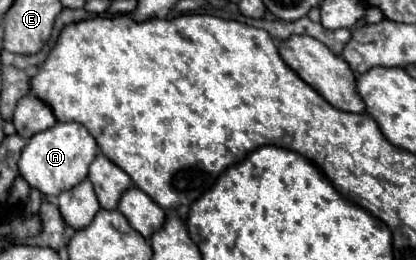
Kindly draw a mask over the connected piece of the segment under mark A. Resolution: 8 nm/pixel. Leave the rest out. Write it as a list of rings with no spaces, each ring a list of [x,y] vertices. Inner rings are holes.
[[[55,123],[51,129],[33,135],[21,151],[19,173],[29,183],[29,187],[41,191],[45,197],[57,197],[69,191],[87,177],[89,165],[97,155],[97,143],[91,133],[79,123]]]

